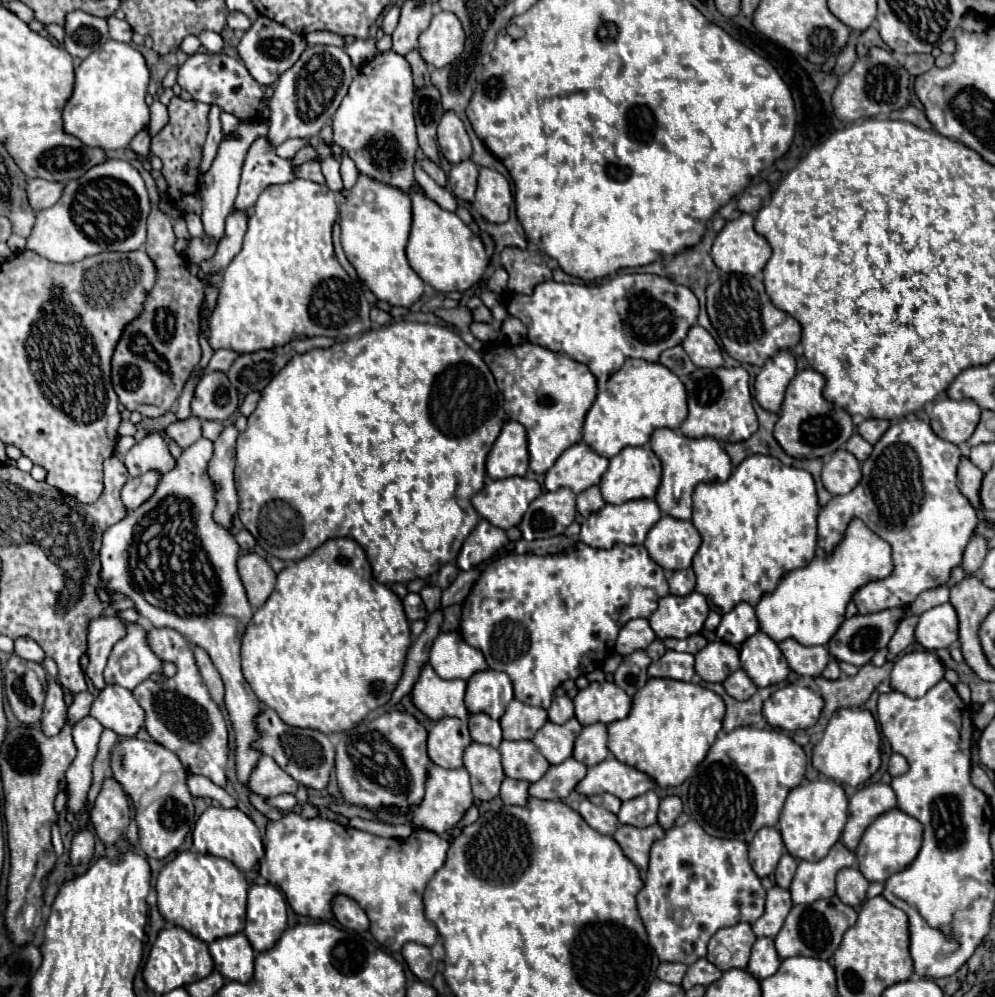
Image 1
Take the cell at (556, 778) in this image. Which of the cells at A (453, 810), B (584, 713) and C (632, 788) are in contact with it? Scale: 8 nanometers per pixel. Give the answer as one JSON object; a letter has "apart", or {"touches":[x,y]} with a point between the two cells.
{"A":"apart","B":"apart","C":{"touches":[581,780]}}

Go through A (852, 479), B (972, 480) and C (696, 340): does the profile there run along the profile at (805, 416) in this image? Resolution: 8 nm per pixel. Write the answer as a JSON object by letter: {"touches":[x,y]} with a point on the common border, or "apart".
{"A":{"touches":[834,452]},"B":"apart","C":"apart"}

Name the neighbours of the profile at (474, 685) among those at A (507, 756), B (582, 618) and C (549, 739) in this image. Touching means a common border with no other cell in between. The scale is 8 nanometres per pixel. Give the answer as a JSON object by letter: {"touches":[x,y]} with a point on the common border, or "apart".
{"A":"apart","B":{"touches":[508,678]},"C":"apart"}

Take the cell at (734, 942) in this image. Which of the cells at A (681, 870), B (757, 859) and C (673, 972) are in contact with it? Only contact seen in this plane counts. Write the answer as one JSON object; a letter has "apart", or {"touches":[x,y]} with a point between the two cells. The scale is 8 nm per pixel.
{"A":{"touches":[723,928]},"B":"apart","C":"apart"}

